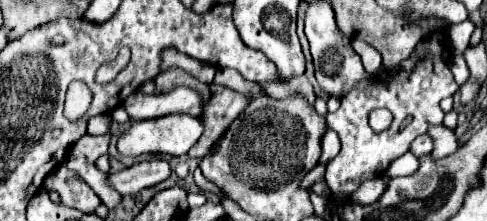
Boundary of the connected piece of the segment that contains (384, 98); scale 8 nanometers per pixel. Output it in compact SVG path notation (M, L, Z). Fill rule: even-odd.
M442 31L434 33L434 35L426 35L420 43L418 49L428 49L430 55L416 65L414 73L410 75L408 81L404 83L396 83L390 77L390 87L388 87L388 79L380 79L378 87L372 89L354 89L350 93L346 93L340 101L340 109L330 113L326 123L338 131L338 137L342 141L342 149L340 153L326 165L326 183L332 195L346 195L350 197L366 179L374 179L378 175L382 175L382 171L386 171L390 167L390 163L394 159L398 159L400 155L410 151L410 145L416 137L426 135L430 125L444 125L444 111L440 109L440 101L444 97L450 97L458 91L458 85L454 81L454 75L450 73L450 49L446 47L446 39L442 35ZM378 107L386 107L392 111L394 121L392 127L382 131L382 133L374 133L368 125L368 113L372 109ZM406 117L412 117L412 123L404 129L400 129L402 121Z

